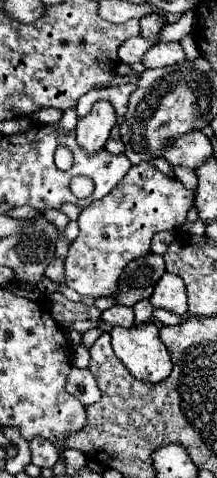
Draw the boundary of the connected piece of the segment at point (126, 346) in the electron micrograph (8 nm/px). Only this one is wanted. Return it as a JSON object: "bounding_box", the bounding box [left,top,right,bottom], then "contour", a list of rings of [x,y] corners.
{"bounding_box":[111,324,171,382],"contour":[[[155,324],[111,330],[115,356],[139,380],[161,382],[171,374],[171,354],[159,338]]]}

